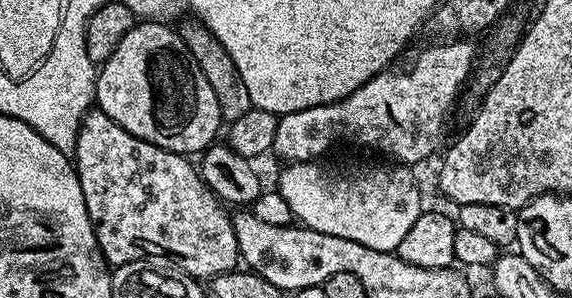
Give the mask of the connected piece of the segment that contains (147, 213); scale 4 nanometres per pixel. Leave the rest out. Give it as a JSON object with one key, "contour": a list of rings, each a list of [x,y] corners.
{"contour":[[[98,110],[85,113],[79,121],[73,163],[81,182],[81,194],[85,194],[85,210],[89,210],[91,224],[95,227],[99,251],[108,265],[168,260],[174,268],[200,282],[236,271],[240,263],[239,247],[228,209],[208,190],[196,165],[194,168],[187,160],[190,159],[186,155],[158,148],[129,134],[117,126],[109,114]]]}

